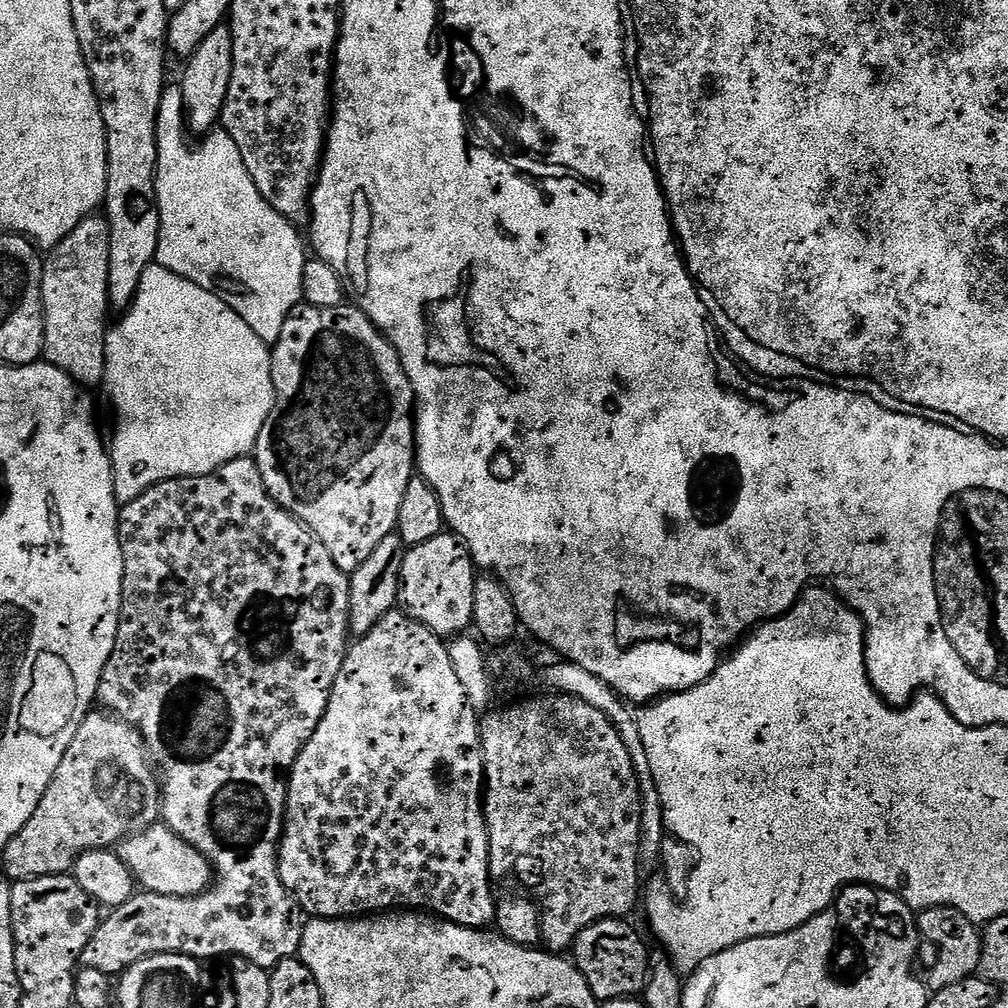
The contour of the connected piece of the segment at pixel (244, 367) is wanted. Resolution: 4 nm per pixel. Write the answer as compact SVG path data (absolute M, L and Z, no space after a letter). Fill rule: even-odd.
M158 263L152 265L146 270L144 282L142 285L142 298L136 299L131 308L119 317L117 324L113 323L109 327L104 337L104 349L106 350L106 370L104 371L103 391L108 391L108 396L112 399L112 408L116 411L116 437L110 440L110 455L112 457L112 472L116 474L116 499L120 502L127 502L138 498L146 490L150 490L150 486L154 486L158 482L166 482L170 478L182 478L183 476L201 476L202 474L210 474L214 470L218 470L226 462L237 460L239 456L251 453L258 442L258 434L262 434L262 426L266 426L266 422L272 413L272 407L276 401L276 391L274 390L274 382L272 381L272 353L269 345L262 342L262 338L258 338L258 334L254 334L254 330L250 330L250 326L246 326L246 322L234 309L226 302L222 302L222 298L218 298L214 292L210 290L202 290L202 286L198 286L194 282L190 282L186 278L182 278L178 274L174 274L170 270L166 270L166 266Z

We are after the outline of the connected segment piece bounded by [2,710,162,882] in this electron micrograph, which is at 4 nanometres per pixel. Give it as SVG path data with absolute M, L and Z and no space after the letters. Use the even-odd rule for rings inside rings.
M93 710L82 726L78 726L78 734L74 734L74 742L70 742L66 754L62 754L62 762L58 762L58 770L54 770L54 778L50 786L46 786L42 802L38 802L38 810L34 810L30 822L26 822L26 826L22 826L2 850L3 875L12 882L33 880L35 876L63 876L75 869L76 859L82 854L95 848L119 845L121 840L157 823L161 816L162 784L154 771L150 753L144 747L139 728L115 714Z

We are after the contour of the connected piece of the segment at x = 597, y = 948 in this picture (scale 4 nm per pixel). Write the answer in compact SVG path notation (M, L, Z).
M624 918L600 920L576 939L574 963L580 969L597 1001L636 998L644 991L650 975L650 955L644 940Z

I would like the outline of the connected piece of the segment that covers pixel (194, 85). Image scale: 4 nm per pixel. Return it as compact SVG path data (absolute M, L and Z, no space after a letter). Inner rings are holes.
M221 26L210 30L200 43L194 55L187 57L188 69L184 72L184 84L179 85L184 95L184 114L186 128L189 133L208 134L220 124L220 116L224 113L226 94L230 90L230 78L234 70L234 38L232 29Z

